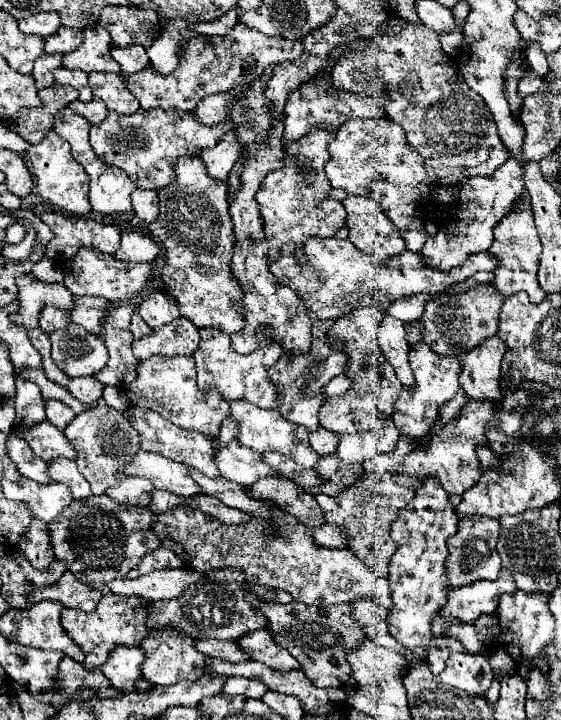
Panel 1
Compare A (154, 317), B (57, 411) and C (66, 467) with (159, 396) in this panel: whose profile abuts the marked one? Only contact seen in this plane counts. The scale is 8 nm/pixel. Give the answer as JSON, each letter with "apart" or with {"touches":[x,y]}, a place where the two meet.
{"A":"apart","B":"apart","C":"apart"}

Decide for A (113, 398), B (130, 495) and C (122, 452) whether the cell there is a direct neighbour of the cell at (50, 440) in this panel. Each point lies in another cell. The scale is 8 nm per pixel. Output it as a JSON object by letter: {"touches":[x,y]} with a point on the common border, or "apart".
{"A":"apart","B":"apart","C":{"touches":[71,443]}}

